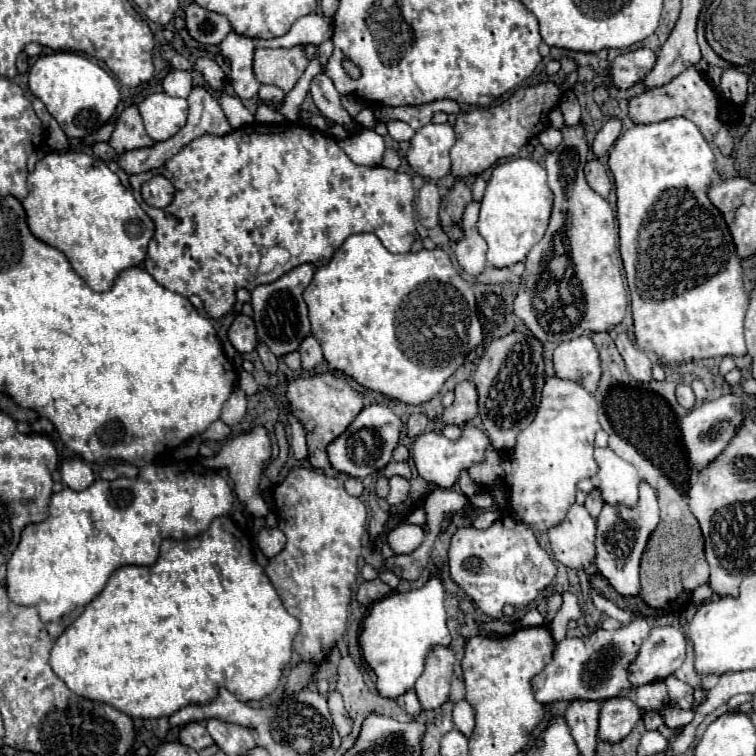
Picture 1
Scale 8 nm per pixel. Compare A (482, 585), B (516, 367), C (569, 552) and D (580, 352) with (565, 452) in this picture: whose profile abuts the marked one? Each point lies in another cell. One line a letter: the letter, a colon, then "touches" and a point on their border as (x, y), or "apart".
A: touches (526, 523)
B: touches (530, 422)
C: touches (561, 519)
D: touches (574, 382)

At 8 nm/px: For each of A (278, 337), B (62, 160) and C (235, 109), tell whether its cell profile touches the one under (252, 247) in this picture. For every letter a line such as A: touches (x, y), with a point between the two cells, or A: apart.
A: touches (302, 264)
B: touches (146, 213)
C: touches (243, 126)

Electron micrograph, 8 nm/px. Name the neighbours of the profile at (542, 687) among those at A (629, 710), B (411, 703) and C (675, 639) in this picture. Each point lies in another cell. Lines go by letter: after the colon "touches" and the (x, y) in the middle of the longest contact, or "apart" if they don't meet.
A: touches (614, 696)
B: apart
C: touches (633, 657)

